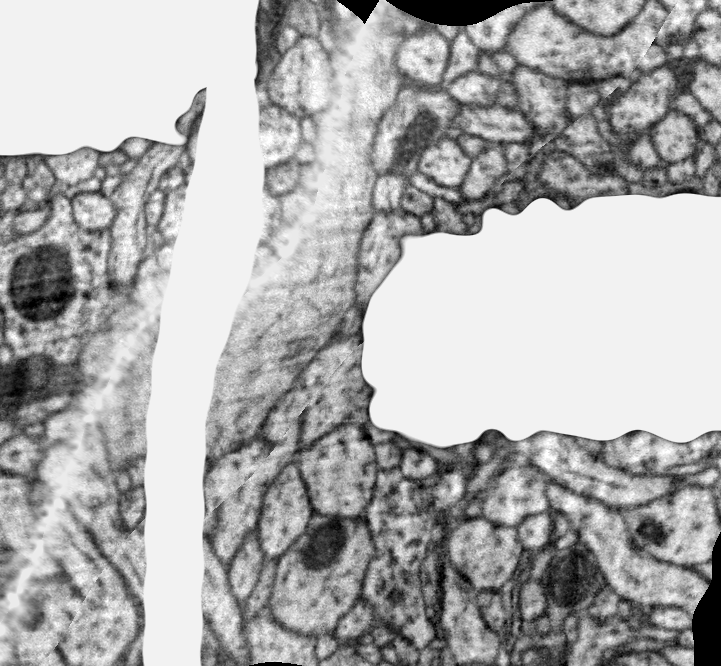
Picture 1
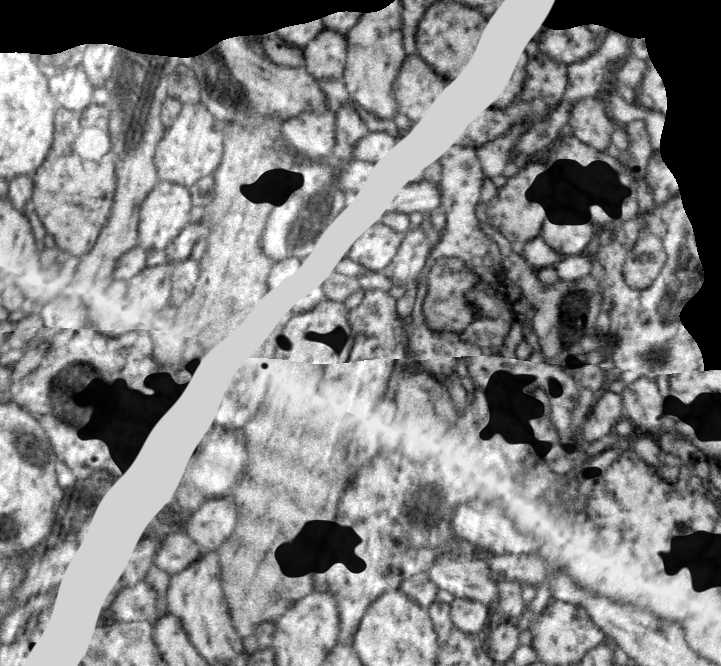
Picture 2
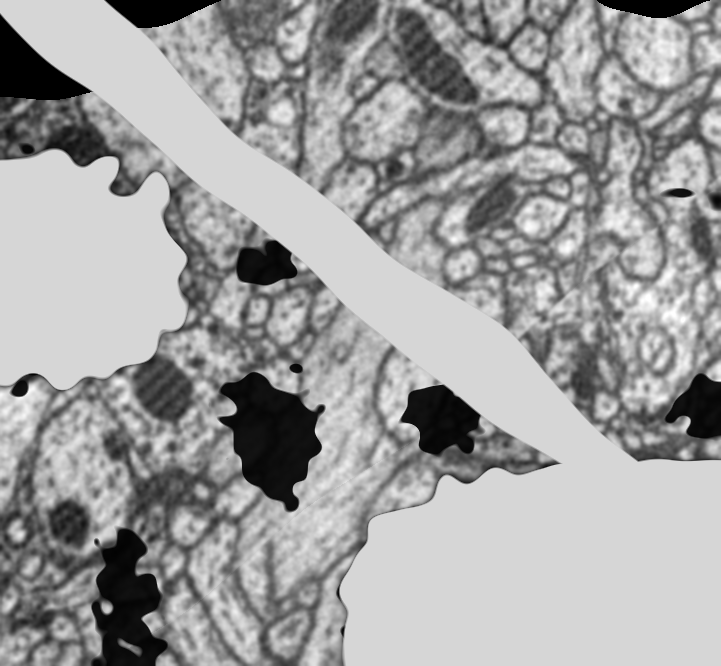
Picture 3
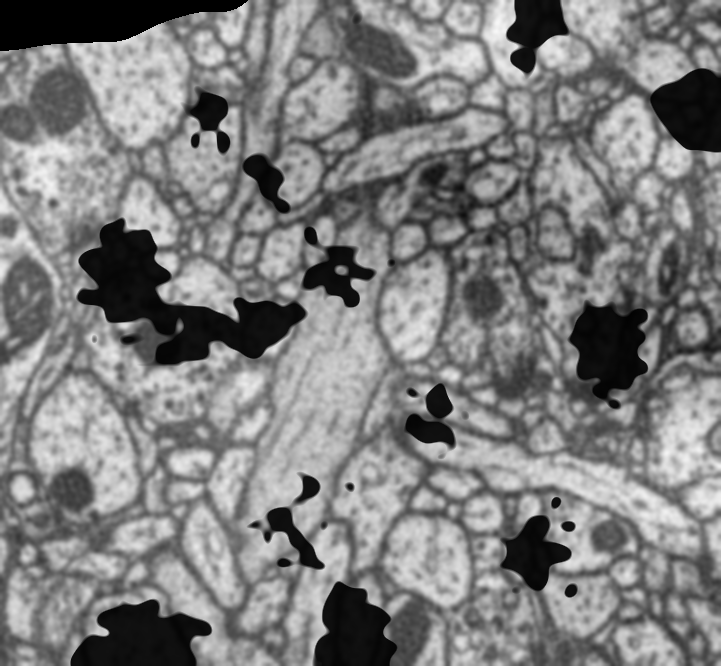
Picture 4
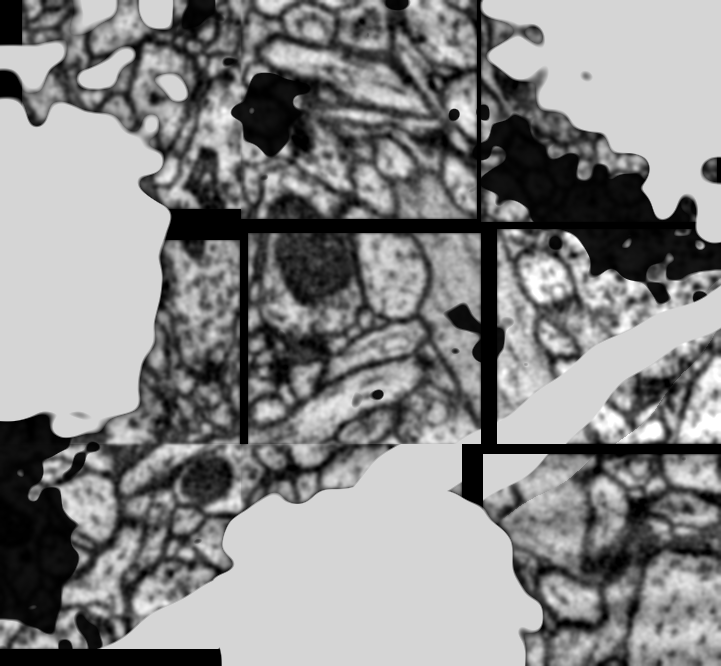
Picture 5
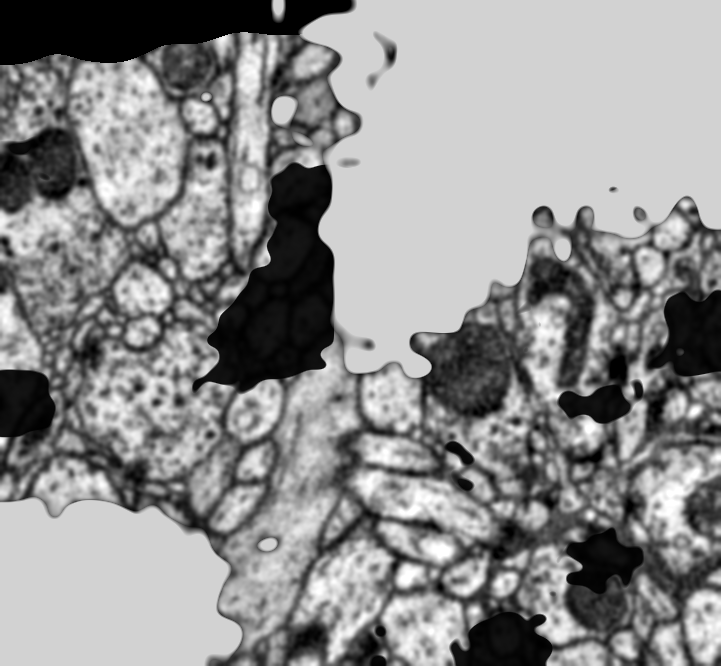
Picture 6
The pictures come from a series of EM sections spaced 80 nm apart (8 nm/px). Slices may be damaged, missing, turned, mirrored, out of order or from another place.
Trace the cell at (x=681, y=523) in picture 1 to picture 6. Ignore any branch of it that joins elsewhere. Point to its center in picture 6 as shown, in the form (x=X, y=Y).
(x=712, y=618)

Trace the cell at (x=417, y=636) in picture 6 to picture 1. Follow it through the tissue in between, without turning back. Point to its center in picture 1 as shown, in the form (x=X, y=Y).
(x=340, y=470)

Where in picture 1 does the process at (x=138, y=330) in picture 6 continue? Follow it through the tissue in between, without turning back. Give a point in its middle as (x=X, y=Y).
(x=94, y=213)

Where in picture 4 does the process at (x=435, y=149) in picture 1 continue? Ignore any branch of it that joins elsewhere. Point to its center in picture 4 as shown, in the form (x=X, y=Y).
(x=489, y=182)

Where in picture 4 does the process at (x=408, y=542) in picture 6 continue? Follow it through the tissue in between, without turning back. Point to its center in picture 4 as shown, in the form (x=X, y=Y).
(x=459, y=486)

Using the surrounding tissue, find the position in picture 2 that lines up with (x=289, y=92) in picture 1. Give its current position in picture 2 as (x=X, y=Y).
(x=182, y=159)

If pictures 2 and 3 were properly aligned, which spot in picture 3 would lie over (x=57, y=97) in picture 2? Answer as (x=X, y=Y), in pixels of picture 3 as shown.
(x=250, y=63)

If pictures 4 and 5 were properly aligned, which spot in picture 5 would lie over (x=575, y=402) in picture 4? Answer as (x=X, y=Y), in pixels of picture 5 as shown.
(x=223, y=379)

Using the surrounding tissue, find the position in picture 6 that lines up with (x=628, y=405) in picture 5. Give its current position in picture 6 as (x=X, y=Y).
(x=204, y=502)

